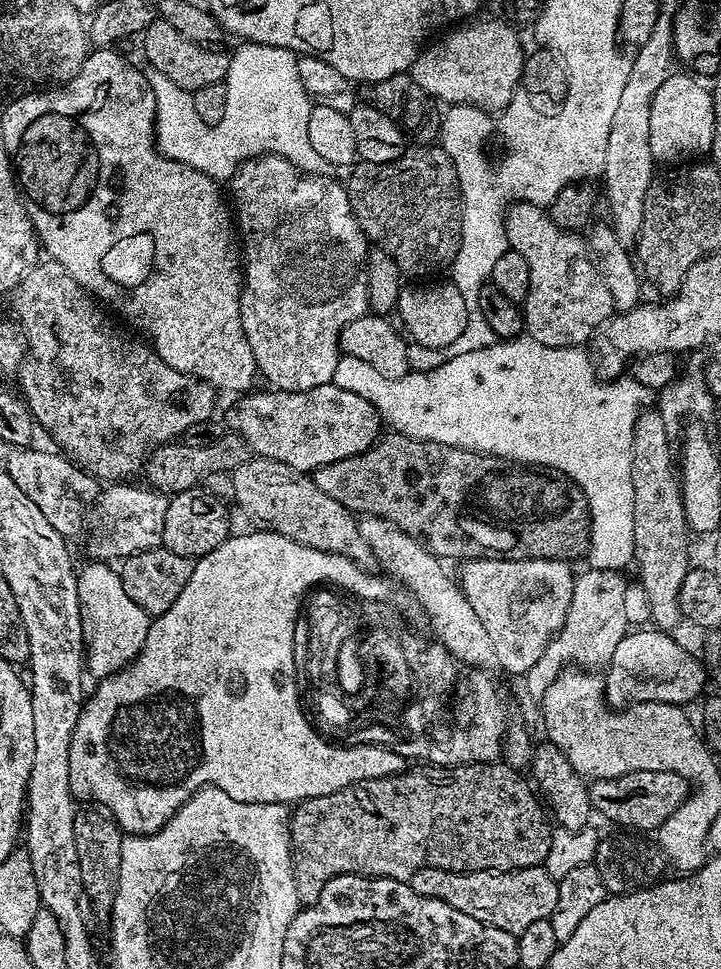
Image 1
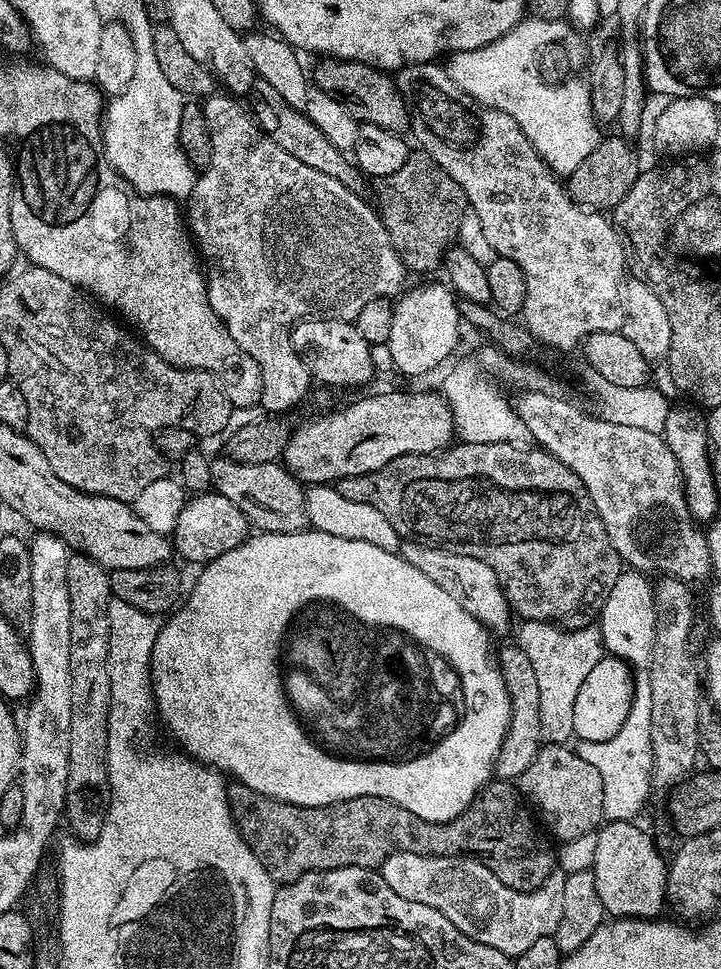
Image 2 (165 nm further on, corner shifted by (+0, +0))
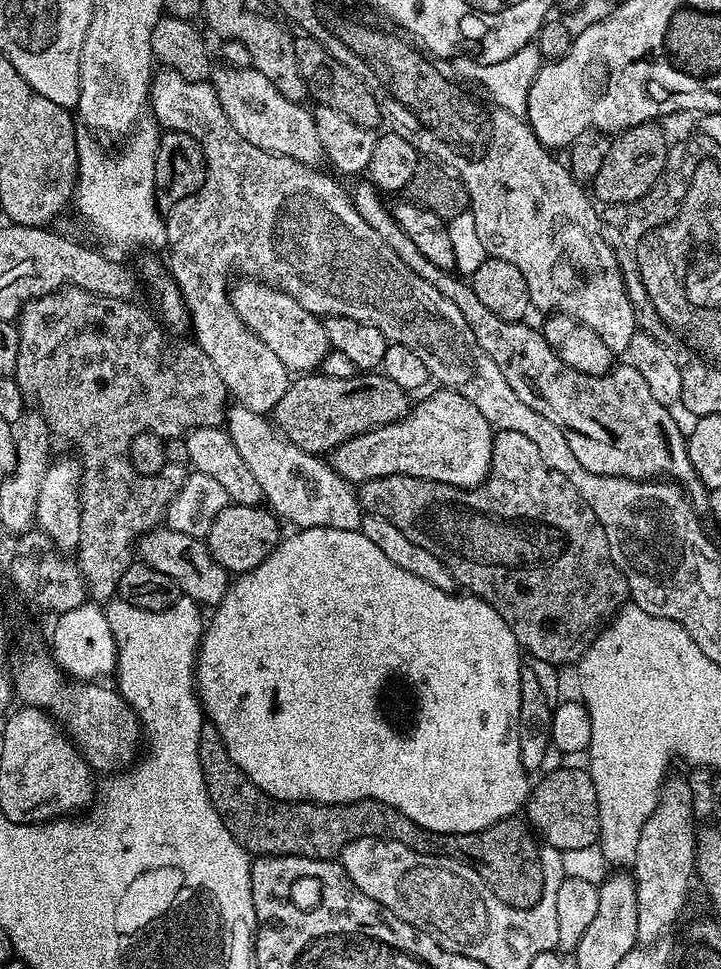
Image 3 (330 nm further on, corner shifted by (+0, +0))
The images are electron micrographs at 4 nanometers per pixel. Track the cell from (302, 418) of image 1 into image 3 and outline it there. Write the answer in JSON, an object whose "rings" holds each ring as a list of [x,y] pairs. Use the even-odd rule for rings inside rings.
{"rings":[[[441,387],[440,392],[432,392],[425,400],[420,400],[409,407],[408,413],[398,422],[387,424],[381,428],[370,430],[366,434],[358,434],[342,446],[335,448],[330,454],[330,463],[349,485],[359,486],[366,480],[383,476],[413,476],[423,480],[433,480],[449,484],[455,488],[477,488],[488,479],[488,471],[492,468],[492,437],[494,429],[486,418],[462,394],[452,389]]]}

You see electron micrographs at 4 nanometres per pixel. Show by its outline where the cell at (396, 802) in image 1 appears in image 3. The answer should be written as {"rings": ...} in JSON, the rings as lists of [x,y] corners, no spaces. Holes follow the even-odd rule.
{"rings":[[[205,726],[200,729],[198,758],[202,762],[202,778],[210,794],[210,802],[222,818],[226,830],[244,847],[244,851],[253,857],[258,856],[301,856],[311,860],[336,860],[343,848],[358,838],[378,838],[393,840],[402,846],[410,846],[418,854],[427,856],[449,856],[463,864],[470,864],[482,870],[484,881],[494,890],[494,894],[506,906],[511,908],[533,908],[542,898],[544,889],[544,871],[540,861],[540,844],[533,829],[523,819],[509,818],[500,820],[481,832],[454,834],[452,832],[428,832],[418,826],[406,814],[386,802],[377,800],[355,800],[349,804],[313,804],[311,802],[293,802],[291,800],[274,800],[254,783],[245,772],[228,757],[226,746],[220,741],[215,728]]]}

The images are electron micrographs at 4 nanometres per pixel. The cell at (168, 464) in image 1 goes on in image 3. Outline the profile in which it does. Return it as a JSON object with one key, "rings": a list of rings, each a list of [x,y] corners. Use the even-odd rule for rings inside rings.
{"rings":[[[376,370],[350,378],[323,374],[300,374],[289,383],[282,402],[274,410],[274,424],[281,436],[294,446],[313,454],[331,454],[342,442],[358,434],[398,422],[410,407],[409,389],[390,382]]]}

